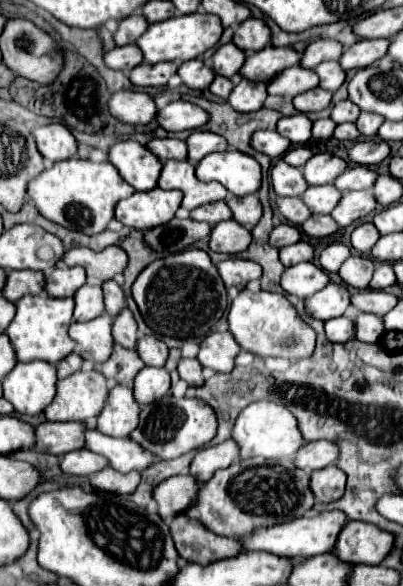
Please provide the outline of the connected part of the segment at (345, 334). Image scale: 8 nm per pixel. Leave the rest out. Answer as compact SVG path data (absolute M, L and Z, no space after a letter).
M344 315L338 319L326 321L326 335L332 343L346 343L346 341L356 337L354 321L350 317L344 317Z

